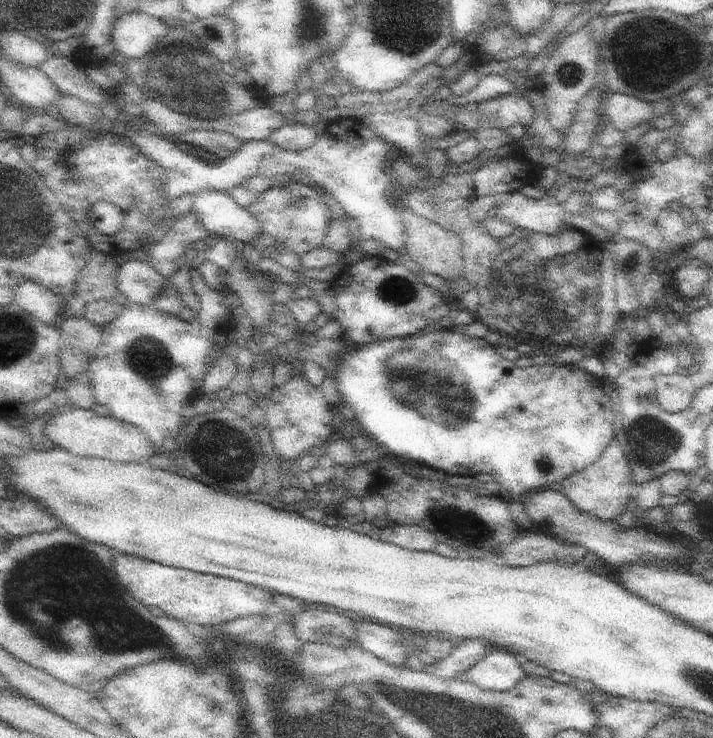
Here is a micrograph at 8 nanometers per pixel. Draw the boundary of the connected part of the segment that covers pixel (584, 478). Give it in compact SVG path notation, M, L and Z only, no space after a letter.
M614 439L596 462L562 480L562 492L576 508L598 518L615 521L624 514L628 500L635 491L633 478L626 454L617 439Z

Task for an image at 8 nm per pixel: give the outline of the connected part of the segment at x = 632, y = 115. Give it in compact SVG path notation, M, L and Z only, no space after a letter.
M611 93L605 97L601 111L617 130L630 130L650 123L654 117L653 104L624 93Z

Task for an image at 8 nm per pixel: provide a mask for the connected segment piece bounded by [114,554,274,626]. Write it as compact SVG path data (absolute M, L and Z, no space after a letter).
M122 554L118 558L114 558L114 572L124 585L124 588L140 602L145 604L149 609L154 606L160 608L166 617L172 617L182 621L185 624L200 624L201 626L220 626L228 624L232 620L240 620L240 618L248 616L256 616L256 614L267 615L274 612L272 604L272 593L264 588L256 588L238 580L230 580L230 578L220 578L220 576L212 576L212 574L200 574L198 571L171 567L160 564L145 558L137 556L128 556Z

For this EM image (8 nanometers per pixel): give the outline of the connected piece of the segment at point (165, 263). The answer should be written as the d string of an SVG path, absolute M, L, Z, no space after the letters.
M194 208L165 231L166 236L150 249L148 263L166 279L171 279L178 272L182 258L193 251L198 240L208 238L210 232L194 214Z

